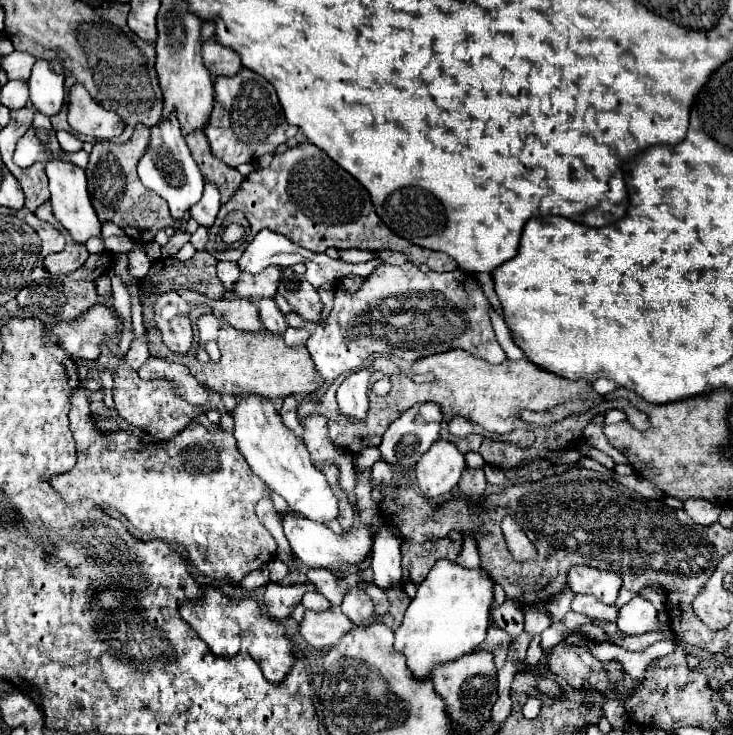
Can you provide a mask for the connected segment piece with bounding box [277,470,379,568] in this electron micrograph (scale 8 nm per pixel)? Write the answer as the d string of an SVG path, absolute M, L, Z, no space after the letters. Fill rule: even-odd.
M369 470L359 472L359 484L355 488L355 494L359 496L359 500L363 500L363 506L359 506L361 518L363 518L363 526L361 528L353 528L345 534L335 534L333 530L329 530L325 524L317 524L313 520L307 520L303 516L297 514L277 514L281 524L283 524L283 532L291 544L291 550L295 552L295 556L309 568L331 568L333 564L349 564L349 566L357 566L371 550L373 544L373 532L379 532L377 526L371 526L373 516L377 514L377 508L371 500L371 484L369 484Z

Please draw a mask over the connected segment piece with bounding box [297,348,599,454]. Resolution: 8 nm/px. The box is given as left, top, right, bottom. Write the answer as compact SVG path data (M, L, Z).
M455 348L439 354L431 354L425 360L419 358L415 362L405 362L401 358L395 360L405 372L415 372L415 374L433 374L431 382L417 384L407 376L397 376L393 378L393 388L389 394L379 396L371 390L371 418L363 422L345 422L345 418L337 412L337 402L335 402L335 392L341 384L341 380L335 380L321 402L303 402L297 410L299 418L311 416L311 414L321 414L325 416L327 428L329 428L329 438L337 448L349 450L349 452L361 452L371 446L379 446L381 434L385 432L385 426L393 422L403 410L407 410L413 404L421 402L435 402L441 406L443 422L441 422L441 438L447 438L447 422L455 416L461 414L463 418L483 426L489 432L509 432L515 428L523 428L525 420L521 420L519 410L529 408L529 410L547 410L555 404L569 402L569 400L595 400L599 398L591 384L587 380L567 380L561 378L553 372L547 372L533 362L513 362L505 360L501 364L489 364L483 358L475 358L467 350Z

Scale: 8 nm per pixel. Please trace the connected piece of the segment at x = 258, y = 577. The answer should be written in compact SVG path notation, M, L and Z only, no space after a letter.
M267 568L249 572L249 574L241 580L241 584L243 584L245 588L257 588L257 586L263 586L263 584L267 584L267 582L269 582L269 570L267 570Z

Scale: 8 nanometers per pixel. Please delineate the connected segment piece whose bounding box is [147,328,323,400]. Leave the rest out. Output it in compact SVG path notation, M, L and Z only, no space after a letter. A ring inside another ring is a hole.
M147 328L147 340L149 340L149 352L151 356L169 358L173 362L183 364L189 368L199 382L217 394L231 394L235 398L243 396L261 396L261 398L285 398L289 394L311 394L315 392L323 382L317 378L313 370L313 362L309 358L309 352L305 346L287 346L281 336L269 334L269 332L239 332L231 328L231 332L219 332L217 344L221 350L221 358L217 362L200 362L196 357L197 341L199 337L195 333L192 349L187 354L177 354L165 350L165 344L161 342L159 328Z

